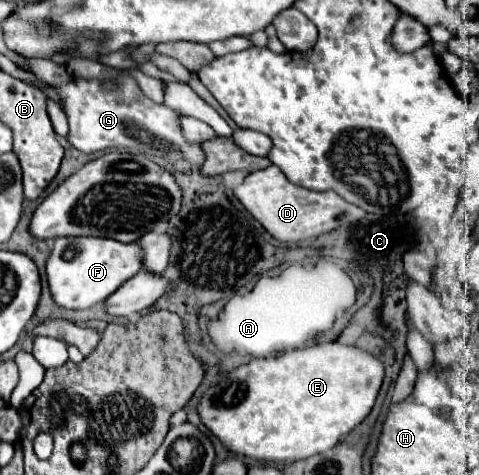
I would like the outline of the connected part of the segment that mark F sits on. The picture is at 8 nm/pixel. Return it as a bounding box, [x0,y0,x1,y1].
[47,237,141,309]

